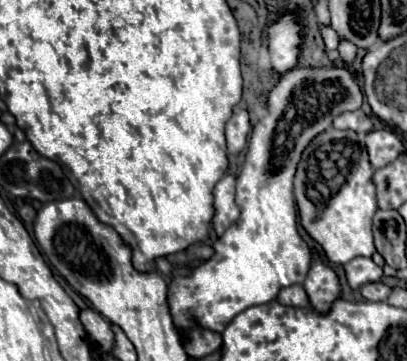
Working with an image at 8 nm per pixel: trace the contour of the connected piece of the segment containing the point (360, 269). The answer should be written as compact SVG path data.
M357 256L353 260L349 260L349 264L345 264L345 274L347 274L347 282L353 290L359 290L363 284L369 282L377 282L383 276L383 270L365 256Z

